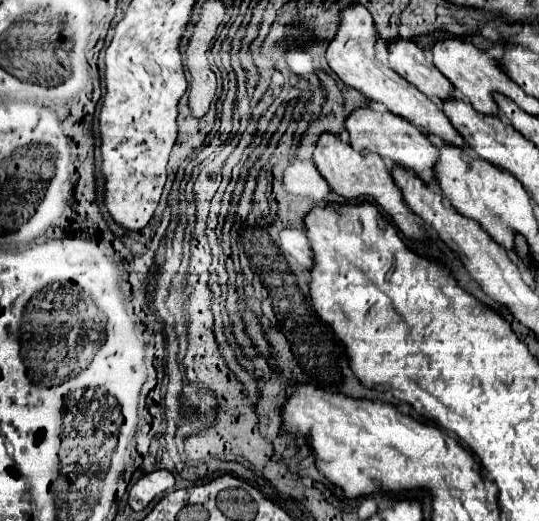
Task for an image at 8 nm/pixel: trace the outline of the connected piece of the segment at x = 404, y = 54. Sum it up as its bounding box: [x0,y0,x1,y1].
[387,39,455,103]

